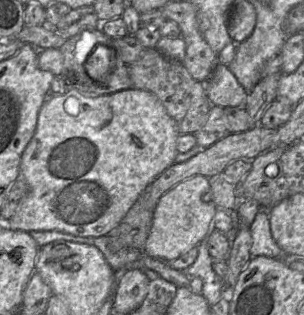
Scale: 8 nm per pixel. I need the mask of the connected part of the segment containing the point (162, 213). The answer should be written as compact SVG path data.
M194 175L178 183L156 205L151 230L144 246L145 255L162 261L172 261L196 247L213 231L213 218L217 209L212 200L208 177Z

